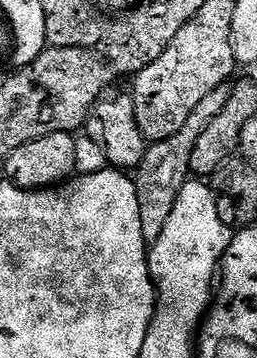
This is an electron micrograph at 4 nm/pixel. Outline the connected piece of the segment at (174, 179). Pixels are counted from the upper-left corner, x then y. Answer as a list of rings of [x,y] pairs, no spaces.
[[[229,83],[216,86],[216,90],[212,90],[212,94],[201,100],[196,105],[196,110],[192,110],[192,114],[188,114],[188,122],[184,122],[184,126],[180,126],[180,130],[176,130],[172,138],[164,138],[147,147],[144,158],[132,176],[136,186],[136,198],[140,202],[140,230],[147,245],[153,246],[156,238],[160,238],[160,233],[164,231],[164,225],[168,223],[168,217],[172,214],[172,206],[176,206],[180,190],[186,181],[191,179],[192,150],[196,150],[196,142],[200,139],[200,134],[204,134],[204,126],[208,126],[208,122],[212,122],[212,118],[216,118],[216,114],[224,110],[229,93]]]

